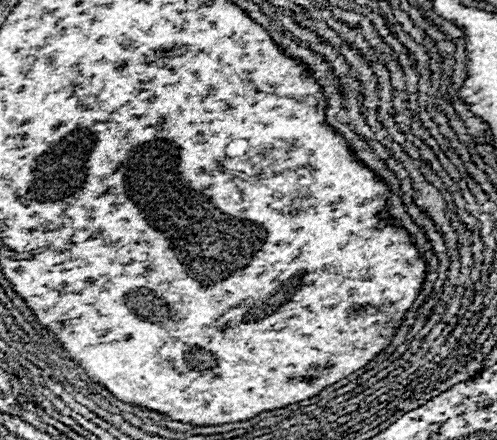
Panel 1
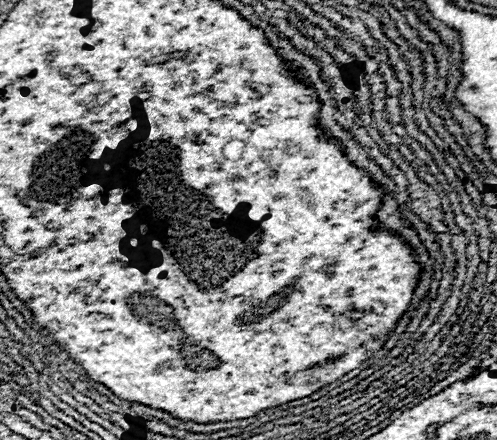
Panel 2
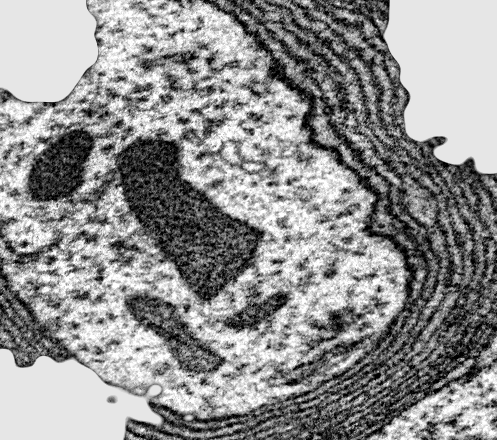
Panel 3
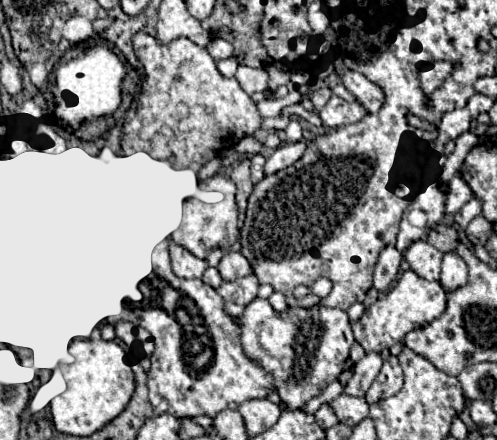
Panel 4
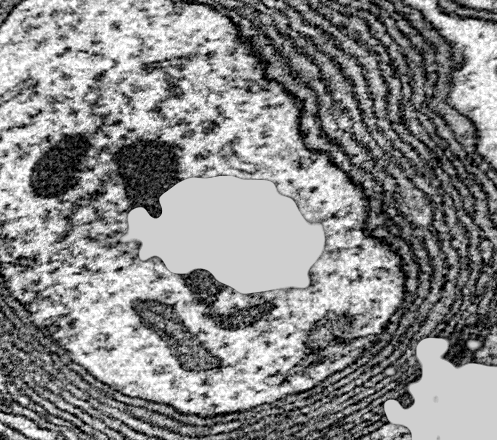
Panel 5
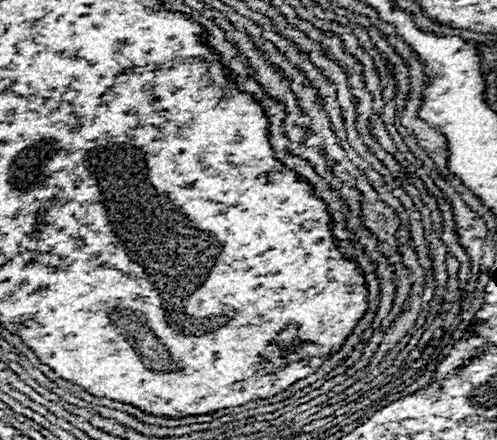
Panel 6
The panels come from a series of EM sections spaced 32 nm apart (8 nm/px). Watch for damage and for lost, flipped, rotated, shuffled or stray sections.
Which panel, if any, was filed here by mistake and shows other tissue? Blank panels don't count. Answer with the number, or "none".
4

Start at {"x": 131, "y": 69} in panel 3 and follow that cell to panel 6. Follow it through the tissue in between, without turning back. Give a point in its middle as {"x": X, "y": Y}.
{"x": 82, "y": 197}

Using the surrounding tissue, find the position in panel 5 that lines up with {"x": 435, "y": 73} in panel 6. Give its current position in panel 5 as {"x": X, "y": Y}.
{"x": 458, "y": 59}

